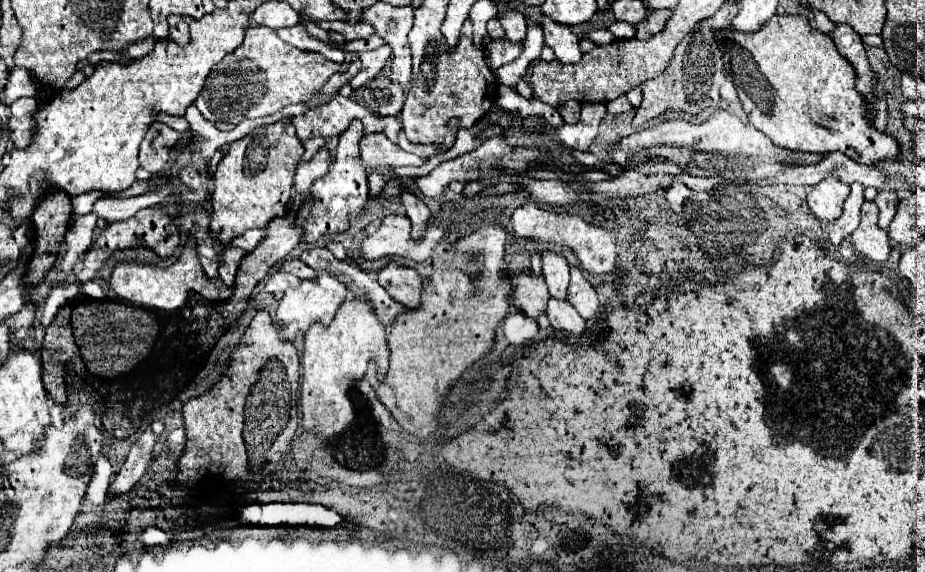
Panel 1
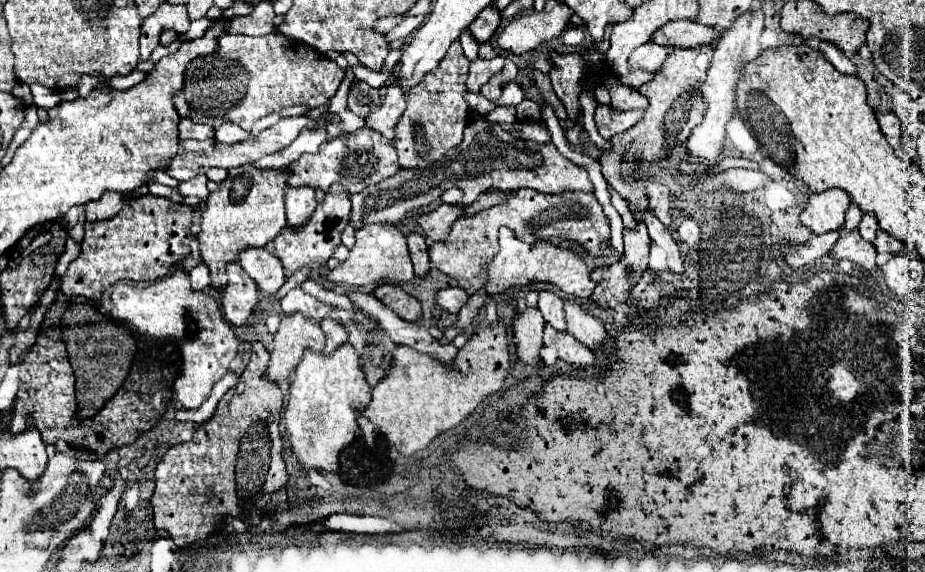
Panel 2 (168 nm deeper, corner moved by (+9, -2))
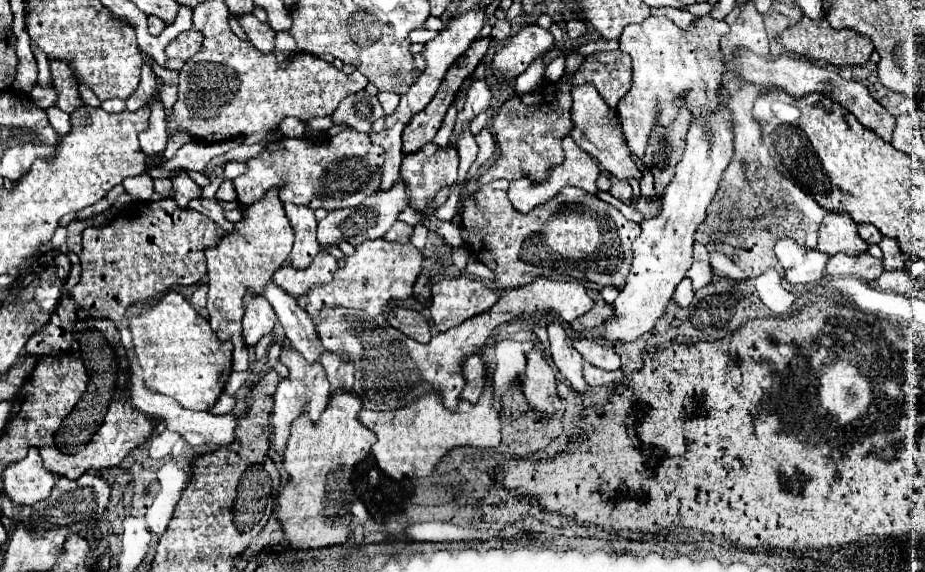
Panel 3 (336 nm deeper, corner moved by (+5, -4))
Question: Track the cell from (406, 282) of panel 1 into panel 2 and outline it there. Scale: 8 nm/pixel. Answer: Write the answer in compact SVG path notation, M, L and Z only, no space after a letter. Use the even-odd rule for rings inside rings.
M381 284L375 288L375 296L389 306L393 312L397 312L403 320L417 320L421 316L421 304L417 298L407 294L401 286L393 284Z

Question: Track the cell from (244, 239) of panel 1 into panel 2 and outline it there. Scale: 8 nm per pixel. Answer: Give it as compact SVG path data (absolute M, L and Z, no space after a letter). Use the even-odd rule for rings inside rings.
M273 242L267 248L247 248L239 254L239 264L267 294L277 292L285 282L285 270L273 256Z

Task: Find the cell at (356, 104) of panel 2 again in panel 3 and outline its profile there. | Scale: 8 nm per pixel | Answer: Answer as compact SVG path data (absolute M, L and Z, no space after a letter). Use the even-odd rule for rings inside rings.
M367 92L351 94L347 96L335 114L331 116L333 124L347 124L355 128L357 132L369 132L371 124L383 116L383 108L377 100L377 96L371 96Z

